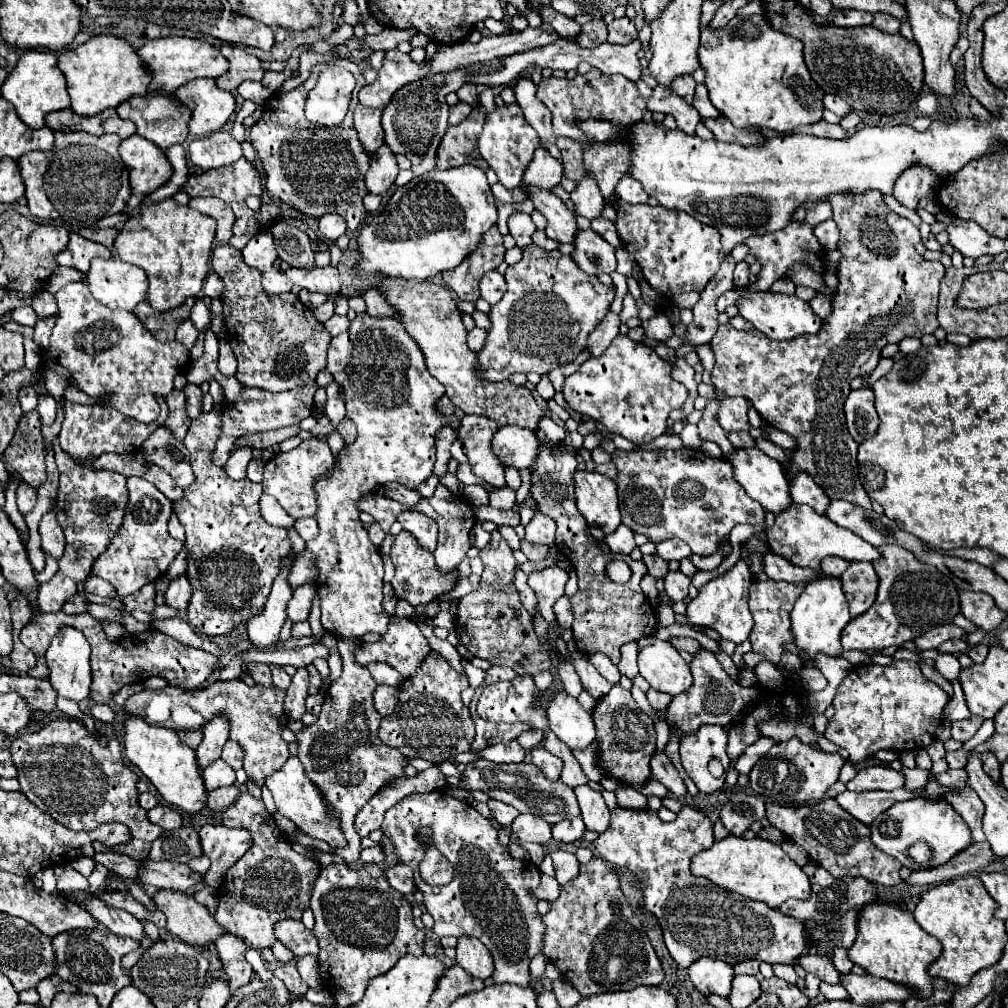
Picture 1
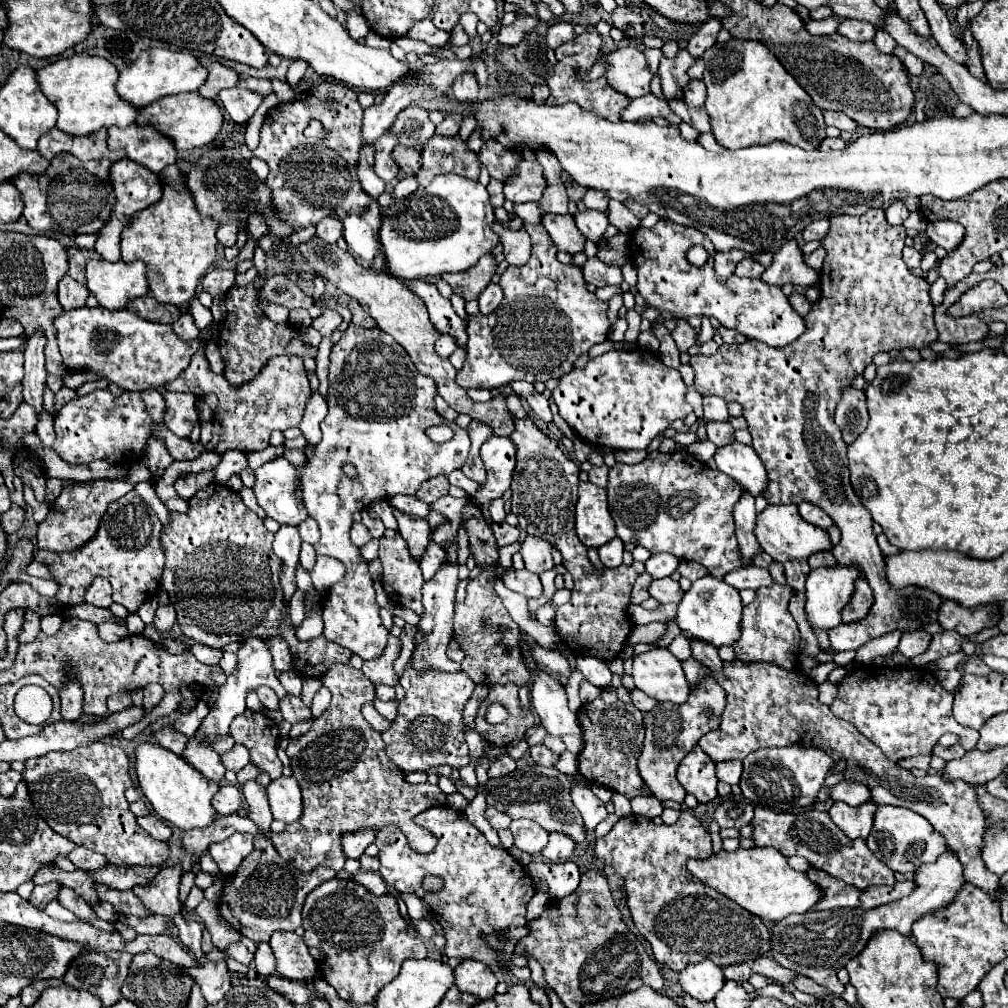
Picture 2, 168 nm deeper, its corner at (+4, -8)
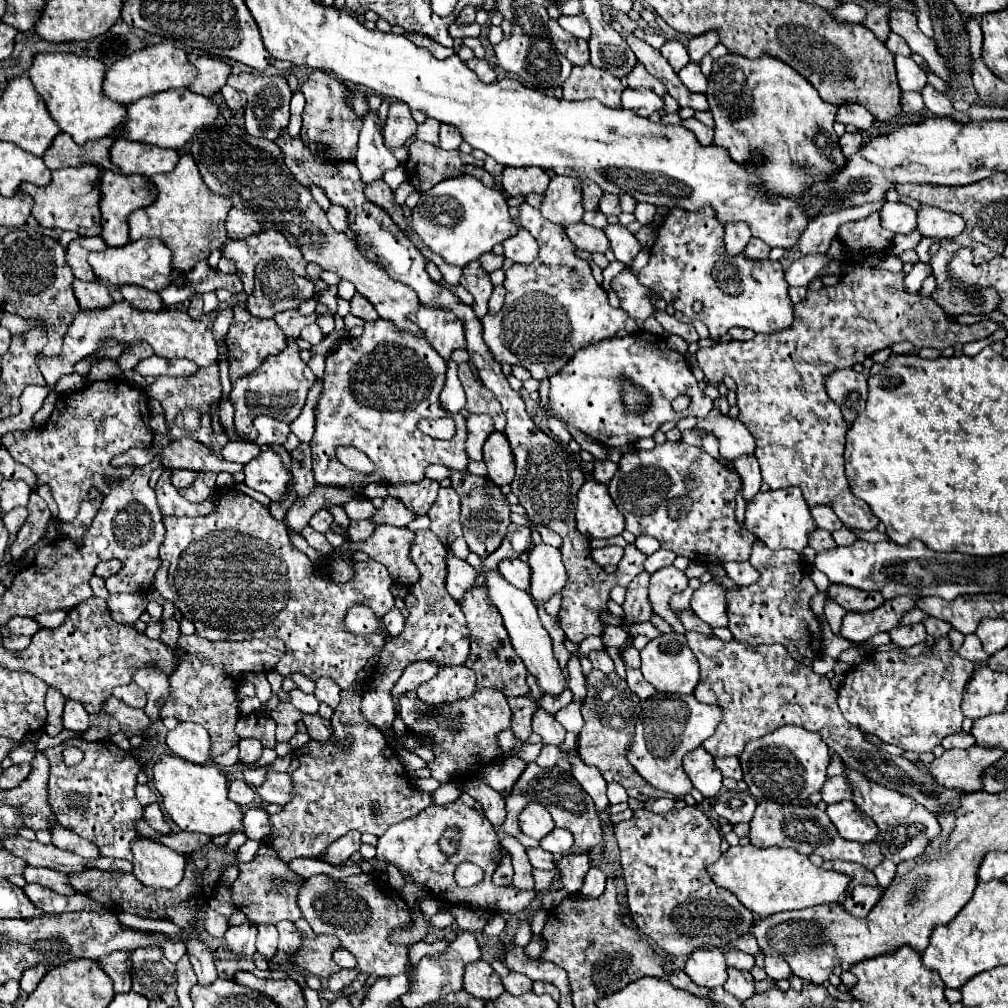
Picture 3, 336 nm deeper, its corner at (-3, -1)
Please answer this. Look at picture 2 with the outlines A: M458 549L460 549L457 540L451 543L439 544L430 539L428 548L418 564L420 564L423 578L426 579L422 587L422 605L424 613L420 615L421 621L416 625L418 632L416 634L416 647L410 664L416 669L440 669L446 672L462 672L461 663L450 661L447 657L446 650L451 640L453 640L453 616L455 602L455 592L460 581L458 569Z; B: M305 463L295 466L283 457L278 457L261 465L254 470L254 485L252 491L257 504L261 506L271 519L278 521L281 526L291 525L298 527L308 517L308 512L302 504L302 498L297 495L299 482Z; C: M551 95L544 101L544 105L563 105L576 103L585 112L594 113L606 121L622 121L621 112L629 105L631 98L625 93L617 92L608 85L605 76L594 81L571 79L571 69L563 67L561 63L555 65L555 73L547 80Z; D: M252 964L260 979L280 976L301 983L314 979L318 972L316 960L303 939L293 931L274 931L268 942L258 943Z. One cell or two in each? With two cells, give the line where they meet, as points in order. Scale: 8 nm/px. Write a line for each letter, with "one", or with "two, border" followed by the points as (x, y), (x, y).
A: two, border (442, 546), (441, 548), (445, 554), (444, 561), (436, 573), (426, 580)
B: one
C: one
D: two, border (268, 941), (268, 945), (275, 958), (276, 974)

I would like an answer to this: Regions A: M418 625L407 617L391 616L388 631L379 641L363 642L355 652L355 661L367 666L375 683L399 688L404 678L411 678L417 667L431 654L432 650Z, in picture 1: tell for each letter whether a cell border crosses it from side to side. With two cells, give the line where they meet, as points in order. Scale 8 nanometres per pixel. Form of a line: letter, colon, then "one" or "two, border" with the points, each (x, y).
A: two, border (365, 665), (374, 661), (380, 661), (392, 666), (404, 677)

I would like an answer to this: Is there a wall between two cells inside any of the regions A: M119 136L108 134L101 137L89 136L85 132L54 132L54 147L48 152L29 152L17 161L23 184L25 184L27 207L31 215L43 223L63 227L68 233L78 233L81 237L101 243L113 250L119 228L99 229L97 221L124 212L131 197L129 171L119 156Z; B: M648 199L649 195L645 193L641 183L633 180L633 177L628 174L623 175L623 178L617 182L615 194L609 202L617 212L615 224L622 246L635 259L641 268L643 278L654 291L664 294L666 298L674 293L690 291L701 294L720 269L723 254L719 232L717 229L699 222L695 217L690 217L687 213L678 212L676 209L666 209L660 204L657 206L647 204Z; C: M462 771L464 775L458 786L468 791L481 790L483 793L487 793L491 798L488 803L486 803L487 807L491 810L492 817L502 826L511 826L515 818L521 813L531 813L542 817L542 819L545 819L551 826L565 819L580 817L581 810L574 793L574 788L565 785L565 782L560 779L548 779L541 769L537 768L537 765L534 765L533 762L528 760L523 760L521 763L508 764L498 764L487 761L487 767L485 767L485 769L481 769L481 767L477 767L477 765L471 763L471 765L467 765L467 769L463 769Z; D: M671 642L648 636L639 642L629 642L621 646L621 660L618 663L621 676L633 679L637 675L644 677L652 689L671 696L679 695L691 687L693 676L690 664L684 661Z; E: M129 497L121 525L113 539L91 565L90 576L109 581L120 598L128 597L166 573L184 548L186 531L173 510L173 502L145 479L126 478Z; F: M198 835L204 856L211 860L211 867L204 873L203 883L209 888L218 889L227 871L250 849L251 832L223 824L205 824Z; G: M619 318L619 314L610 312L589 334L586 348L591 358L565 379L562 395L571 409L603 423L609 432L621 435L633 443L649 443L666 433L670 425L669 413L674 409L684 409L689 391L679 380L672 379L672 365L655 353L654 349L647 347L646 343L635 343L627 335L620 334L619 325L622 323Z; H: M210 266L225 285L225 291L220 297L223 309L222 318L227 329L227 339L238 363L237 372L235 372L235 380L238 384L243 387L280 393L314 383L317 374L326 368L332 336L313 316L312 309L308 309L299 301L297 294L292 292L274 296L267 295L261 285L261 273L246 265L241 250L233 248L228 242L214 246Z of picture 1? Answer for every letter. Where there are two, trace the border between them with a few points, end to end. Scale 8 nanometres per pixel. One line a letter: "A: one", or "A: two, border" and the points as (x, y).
A: one
B: two, border (615, 194), (629, 203), (646, 203)
C: two, border (491, 799), (501, 800), (512, 806), (519, 813)
D: two, border (638, 642), (637, 669), (640, 674)
E: two, border (172, 509), (167, 521), (167, 531), (173, 537), (184, 541)
F: one
G: two, border (619, 333), (603, 352), (597, 356), (591, 356)
H: one

